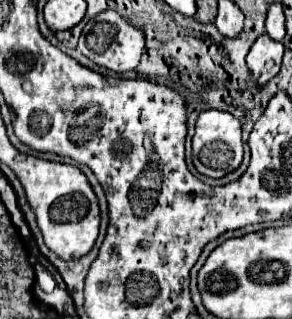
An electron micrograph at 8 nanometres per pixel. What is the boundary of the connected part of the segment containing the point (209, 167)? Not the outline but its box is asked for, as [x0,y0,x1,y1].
[193,111,243,179]

